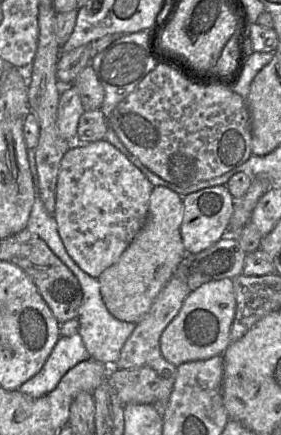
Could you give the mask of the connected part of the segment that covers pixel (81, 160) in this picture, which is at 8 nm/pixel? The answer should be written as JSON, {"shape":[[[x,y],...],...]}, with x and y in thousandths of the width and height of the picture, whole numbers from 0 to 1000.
{"shape":[[[377,322],[260,329],[214,372],[192,501],[249,593],[331,639],[420,600],[512,520],[544,425]]]}

